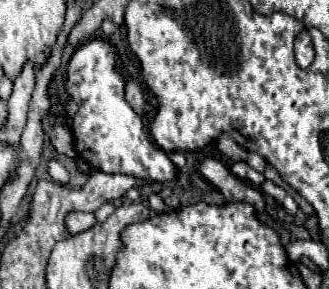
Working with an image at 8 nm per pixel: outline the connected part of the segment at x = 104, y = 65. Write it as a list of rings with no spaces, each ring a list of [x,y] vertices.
[[[93,39],[81,47],[77,47],[75,55],[69,61],[67,67],[67,93],[71,95],[71,99],[77,103],[77,113],[73,117],[73,133],[75,133],[75,151],[81,159],[85,159],[93,169],[99,169],[103,173],[123,173],[123,175],[131,175],[137,179],[145,179],[151,183],[169,183],[173,179],[179,177],[177,167],[173,165],[173,161],[167,157],[167,153],[163,149],[159,149],[149,135],[143,131],[143,121],[141,117],[127,105],[125,97],[123,97],[123,79],[121,75],[115,71],[115,53],[113,47],[105,41],[105,39]]]

